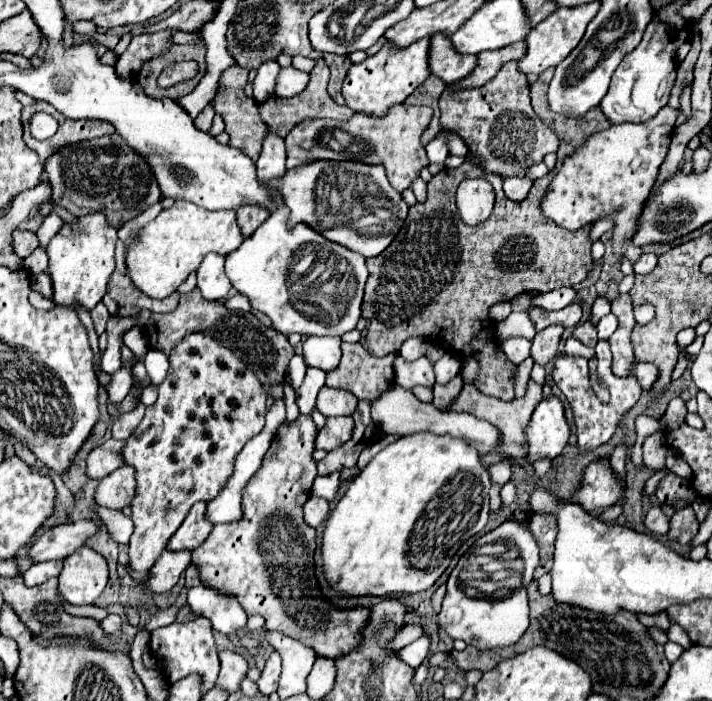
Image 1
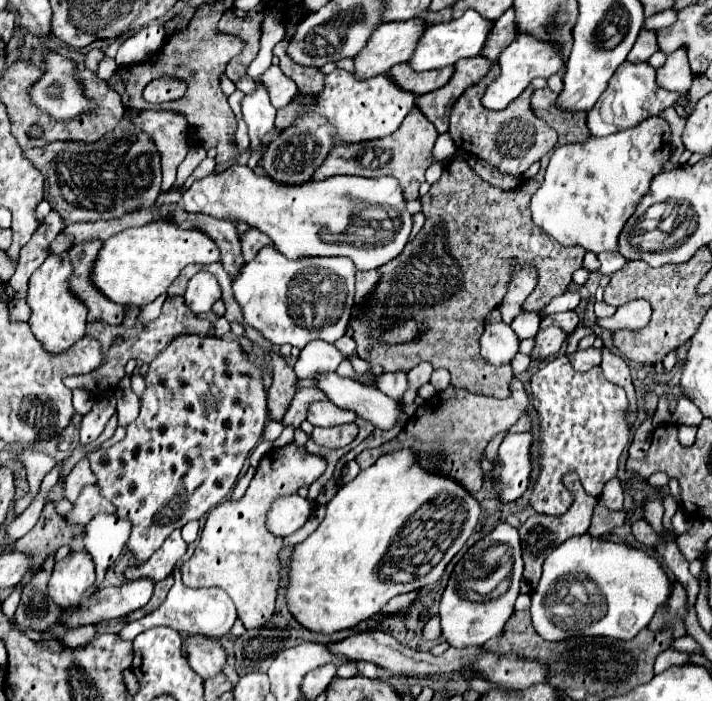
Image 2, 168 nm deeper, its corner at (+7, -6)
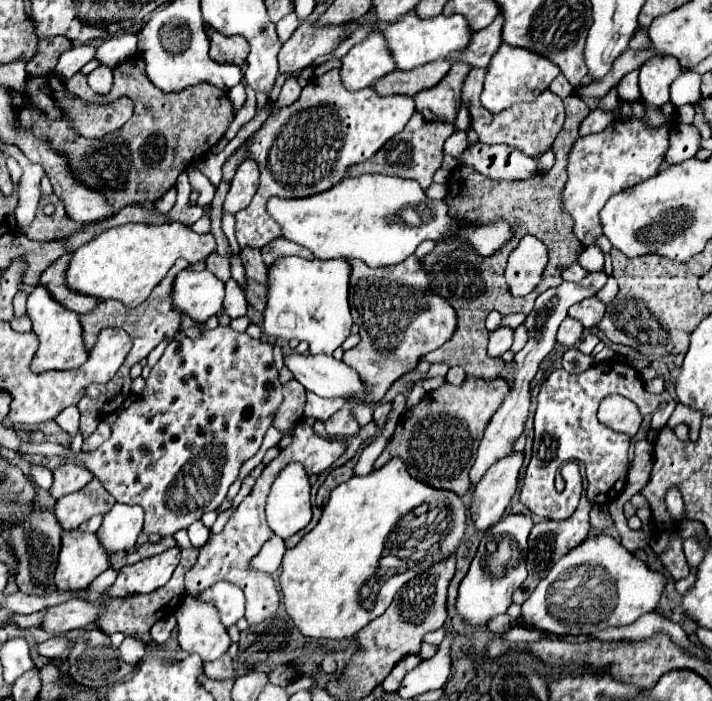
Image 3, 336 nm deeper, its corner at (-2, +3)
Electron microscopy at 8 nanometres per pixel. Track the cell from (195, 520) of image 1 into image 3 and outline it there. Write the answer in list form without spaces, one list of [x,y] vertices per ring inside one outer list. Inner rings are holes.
[[[174,547],[156,557],[144,559],[134,565],[126,565],[118,571],[114,585],[110,585],[106,593],[110,597],[130,597],[130,595],[152,593],[170,581],[178,561],[180,561],[180,549]]]

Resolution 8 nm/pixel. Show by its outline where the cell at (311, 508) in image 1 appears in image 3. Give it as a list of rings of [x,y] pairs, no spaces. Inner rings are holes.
[[[288,463],[272,483],[270,495],[266,499],[266,521],[278,537],[288,539],[290,535],[302,531],[310,523],[310,519],[312,519],[312,505],[310,505],[310,481],[306,469],[302,463]]]

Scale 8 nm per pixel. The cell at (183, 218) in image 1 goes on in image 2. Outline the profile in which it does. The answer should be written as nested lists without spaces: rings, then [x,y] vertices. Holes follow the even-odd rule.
[[[159,218],[139,228],[129,228],[103,242],[97,256],[93,280],[95,286],[113,302],[131,300],[135,304],[125,306],[147,306],[155,298],[167,292],[179,272],[189,264],[213,264],[221,260],[217,244],[199,228],[181,228],[169,218]]]

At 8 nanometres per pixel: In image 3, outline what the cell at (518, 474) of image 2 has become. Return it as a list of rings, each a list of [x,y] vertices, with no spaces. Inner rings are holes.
[[[512,451],[508,457],[504,457],[504,461],[494,463],[474,487],[468,509],[478,533],[486,531],[504,517],[506,507],[518,485],[520,465],[522,453]]]

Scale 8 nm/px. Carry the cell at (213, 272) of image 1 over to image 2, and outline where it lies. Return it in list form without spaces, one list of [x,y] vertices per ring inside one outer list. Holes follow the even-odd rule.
[[[207,270],[197,272],[189,280],[183,298],[189,306],[189,310],[193,310],[193,314],[209,312],[213,308],[213,304],[221,298],[221,288],[219,288],[217,278]]]

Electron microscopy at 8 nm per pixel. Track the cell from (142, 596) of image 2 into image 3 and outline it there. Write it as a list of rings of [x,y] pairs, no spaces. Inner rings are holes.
[[[70,599],[56,607],[50,607],[42,617],[40,627],[48,633],[68,633],[94,623],[94,617],[102,613],[102,605],[86,605],[86,601]]]

